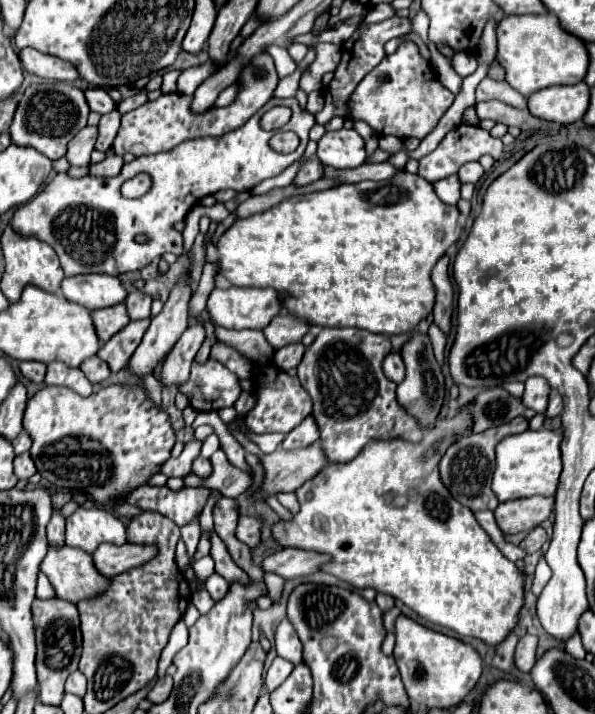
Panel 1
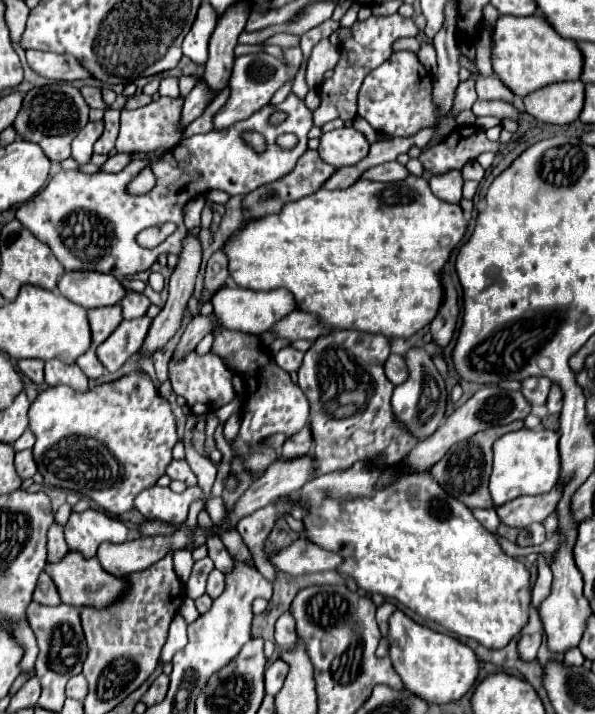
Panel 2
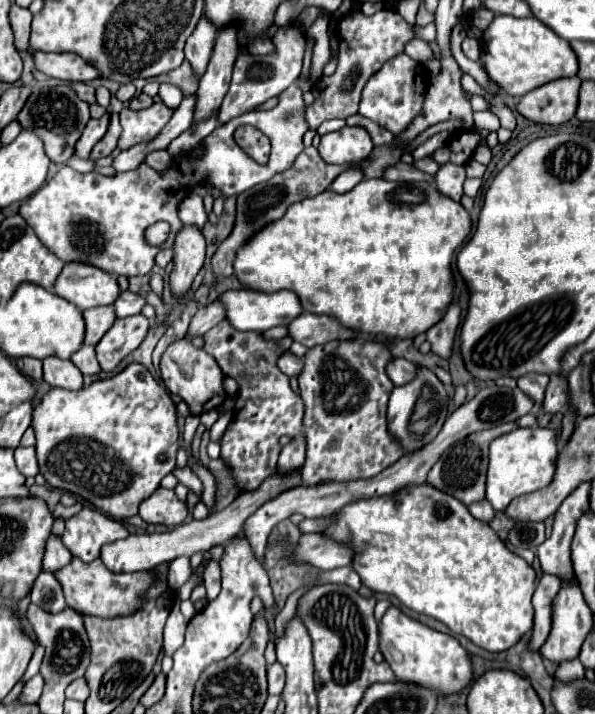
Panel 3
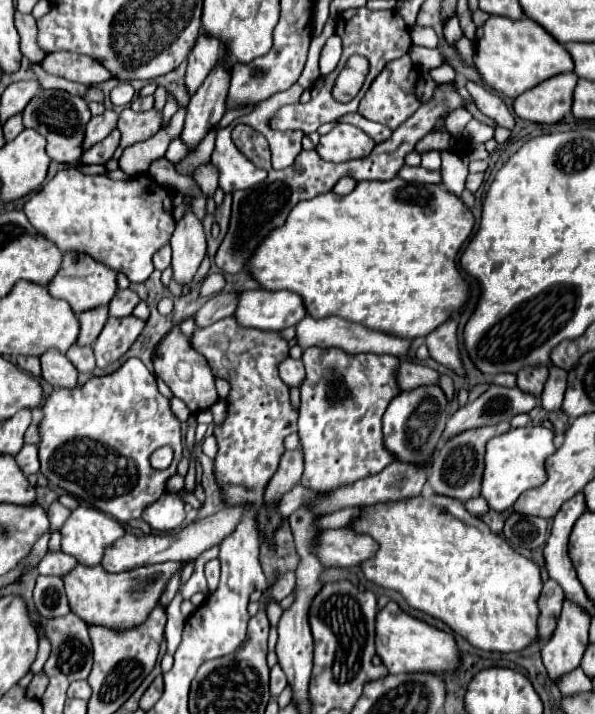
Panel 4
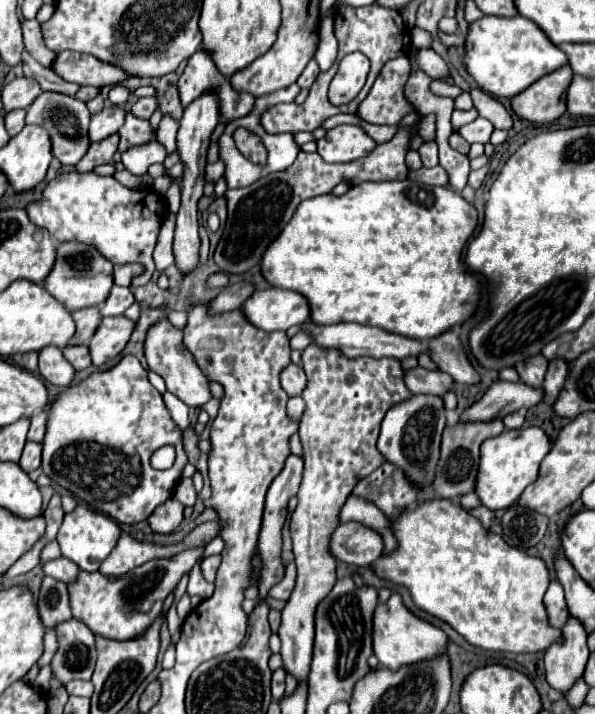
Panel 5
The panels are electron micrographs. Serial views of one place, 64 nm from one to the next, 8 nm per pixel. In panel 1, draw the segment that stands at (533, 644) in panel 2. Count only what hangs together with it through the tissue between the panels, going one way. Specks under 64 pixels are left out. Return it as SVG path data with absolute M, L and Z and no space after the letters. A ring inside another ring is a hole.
M528 636L528 638L522 638L516 646L516 654L514 654L514 666L524 674L528 672L532 666L534 666L534 660L536 660L536 636Z

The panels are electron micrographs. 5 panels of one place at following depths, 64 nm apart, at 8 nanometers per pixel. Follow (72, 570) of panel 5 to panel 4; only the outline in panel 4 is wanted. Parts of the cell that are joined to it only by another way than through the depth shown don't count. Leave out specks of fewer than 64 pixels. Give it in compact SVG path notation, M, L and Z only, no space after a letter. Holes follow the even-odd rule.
M62 550L56 552L46 552L46 556L40 560L40 564L36 566L36 570L40 574L52 574L52 576L64 576L68 574L72 568L76 566L76 558L68 556Z

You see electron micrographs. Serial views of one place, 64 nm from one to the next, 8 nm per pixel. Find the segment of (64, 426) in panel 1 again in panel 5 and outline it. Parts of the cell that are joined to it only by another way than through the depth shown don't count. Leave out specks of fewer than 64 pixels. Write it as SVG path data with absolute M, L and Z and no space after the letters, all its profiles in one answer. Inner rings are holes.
M124 356L114 368L106 372L94 372L78 386L68 386L58 392L48 410L48 424L42 442L42 472L88 506L104 512L120 524L132 524L146 520L154 508L166 502L180 480L180 472L188 462L182 448L182 430L170 418L162 394L150 384L148 372L142 368L136 356ZM164 444L176 448L176 462L168 470L154 470L150 456Z

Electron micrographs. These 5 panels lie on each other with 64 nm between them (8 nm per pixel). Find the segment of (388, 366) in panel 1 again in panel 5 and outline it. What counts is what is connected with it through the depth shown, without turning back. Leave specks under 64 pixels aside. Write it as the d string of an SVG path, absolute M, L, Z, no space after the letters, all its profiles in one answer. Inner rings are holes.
M422 366L410 368L404 374L404 384L412 394L436 394L442 396L446 390L452 390L454 380L440 370L426 370Z

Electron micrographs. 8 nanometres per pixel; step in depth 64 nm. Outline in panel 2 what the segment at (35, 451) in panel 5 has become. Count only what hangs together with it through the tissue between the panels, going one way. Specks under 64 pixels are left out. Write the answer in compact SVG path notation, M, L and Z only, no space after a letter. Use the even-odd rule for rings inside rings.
M22 450L22 452L16 452L16 460L14 460L14 466L16 466L16 472L18 476L24 480L24 478L32 478L36 474L36 462L32 458L32 450Z

